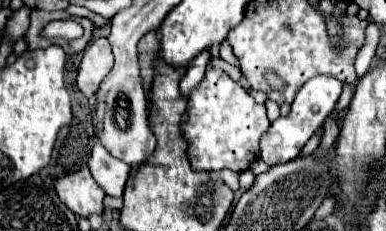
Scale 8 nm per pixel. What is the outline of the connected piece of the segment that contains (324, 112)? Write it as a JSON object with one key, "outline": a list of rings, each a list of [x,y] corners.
{"outline":[[[314,77],[310,79],[296,95],[294,103],[292,103],[292,111],[286,117],[278,117],[268,131],[262,135],[260,139],[260,159],[266,165],[276,165],[276,163],[284,163],[284,161],[292,161],[294,157],[300,155],[302,147],[306,145],[306,141],[322,127],[324,119],[330,115],[330,111],[334,109],[338,97],[342,93],[342,81],[334,79],[334,77]]]}

